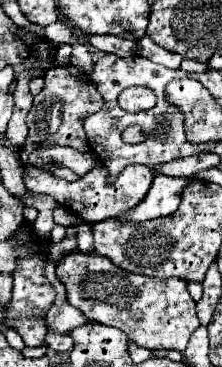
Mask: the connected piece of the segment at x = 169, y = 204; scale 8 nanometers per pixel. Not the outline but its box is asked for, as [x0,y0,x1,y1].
[119,174,197,222]

